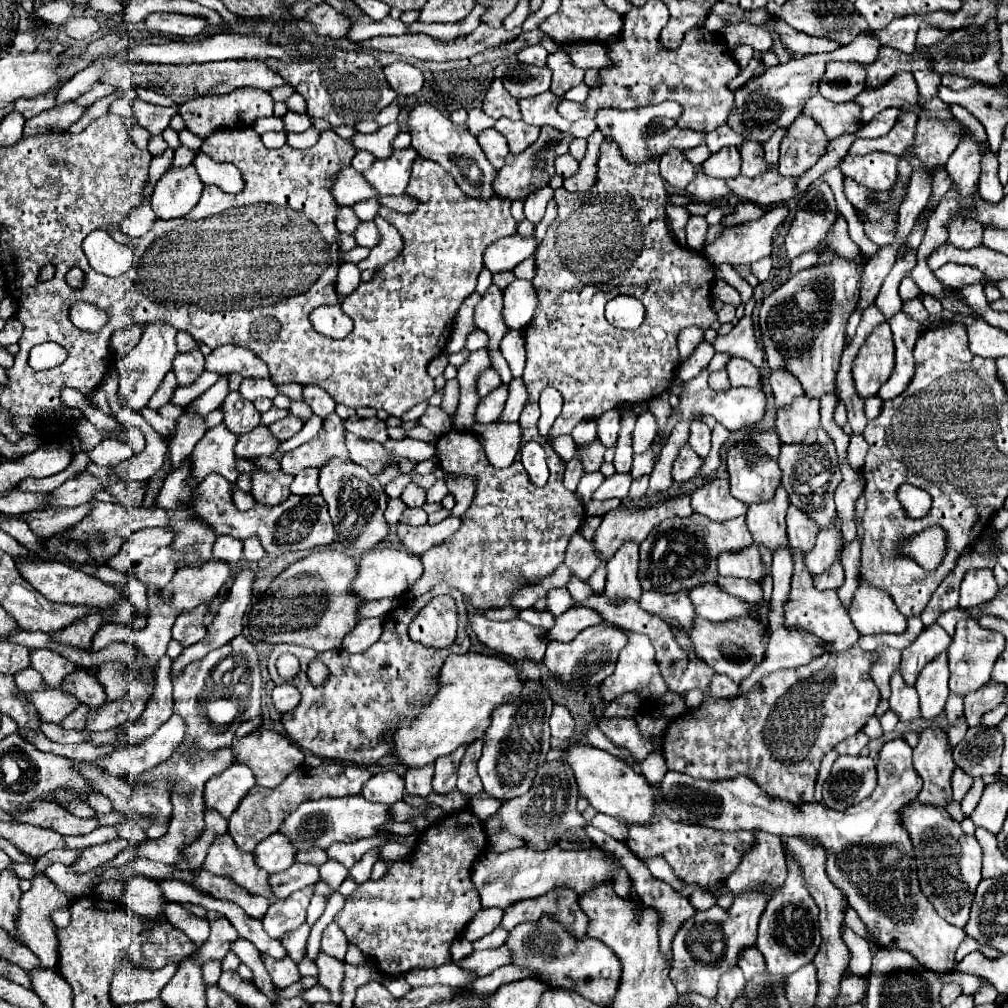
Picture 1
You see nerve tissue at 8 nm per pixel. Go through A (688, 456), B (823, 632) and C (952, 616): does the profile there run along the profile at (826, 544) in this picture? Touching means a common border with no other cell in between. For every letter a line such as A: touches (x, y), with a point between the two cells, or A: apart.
A: apart
B: touches (806, 565)
C: apart

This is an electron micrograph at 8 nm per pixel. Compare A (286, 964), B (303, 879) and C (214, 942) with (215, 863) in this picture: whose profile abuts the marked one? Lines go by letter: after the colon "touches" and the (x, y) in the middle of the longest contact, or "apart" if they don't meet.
A: apart
B: touches (269, 885)
C: apart

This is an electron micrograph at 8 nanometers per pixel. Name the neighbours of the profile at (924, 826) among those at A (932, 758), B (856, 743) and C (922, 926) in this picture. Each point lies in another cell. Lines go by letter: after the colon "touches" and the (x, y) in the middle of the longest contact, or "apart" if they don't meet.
A: touches (929, 804)
B: apart
C: touches (917, 874)

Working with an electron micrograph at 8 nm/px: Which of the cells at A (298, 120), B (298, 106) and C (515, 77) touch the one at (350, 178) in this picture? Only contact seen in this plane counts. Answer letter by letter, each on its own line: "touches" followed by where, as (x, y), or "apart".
A: apart
B: apart
C: apart

